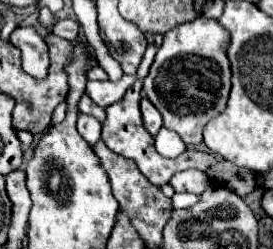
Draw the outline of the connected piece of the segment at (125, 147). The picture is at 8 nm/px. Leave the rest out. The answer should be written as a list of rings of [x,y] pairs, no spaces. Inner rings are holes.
[[[135,81],[135,83],[125,91],[125,95],[123,95],[121,101],[117,101],[117,103],[113,103],[113,105],[109,105],[109,107],[105,109],[107,121],[103,123],[101,139],[103,139],[103,143],[105,143],[111,151],[115,151],[115,153],[119,153],[119,155],[123,155],[123,157],[127,157],[127,159],[133,159],[133,161],[137,163],[137,167],[141,169],[141,173],[143,173],[153,185],[157,185],[157,187],[169,183],[169,179],[171,179],[177,171],[185,171],[185,169],[191,169],[191,167],[201,169],[201,171],[207,171],[209,167],[215,167],[217,163],[225,163],[229,169],[233,169],[231,163],[227,163],[227,161],[223,161],[223,159],[219,159],[219,157],[215,157],[215,155],[211,155],[211,153],[197,151],[197,149],[187,149],[187,151],[183,151],[183,153],[181,153],[179,157],[175,157],[175,159],[161,157],[161,155],[157,153],[155,145],[153,145],[153,137],[145,131],[145,127],[143,127],[143,123],[141,123],[141,111],[139,111],[141,87],[143,87],[143,83],[141,83],[141,81]]]

